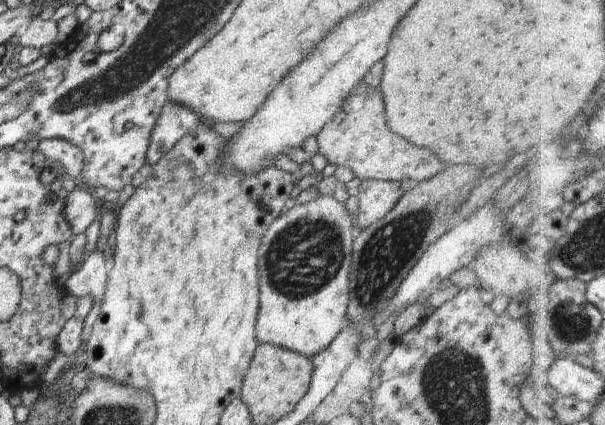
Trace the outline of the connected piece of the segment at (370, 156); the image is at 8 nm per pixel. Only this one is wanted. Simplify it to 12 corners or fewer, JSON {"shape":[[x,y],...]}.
{"shape":[[360,81],[315,136],[361,180],[429,180],[446,168],[388,129]]}

